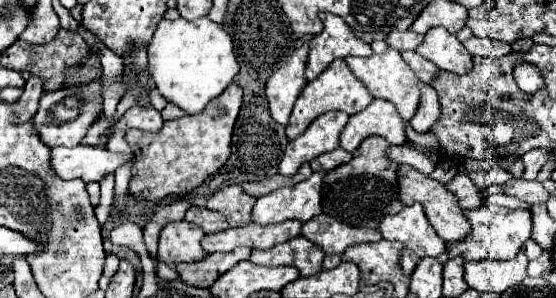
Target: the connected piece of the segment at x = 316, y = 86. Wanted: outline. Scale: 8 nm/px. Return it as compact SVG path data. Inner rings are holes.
M335 59L317 79L309 81L303 91L299 93L297 101L295 101L295 107L293 107L293 113L289 117L289 123L285 127L285 133L289 139L295 139L299 137L311 121L315 121L319 115L327 113L327 111L343 111L347 115L355 115L359 111L363 111L369 103L373 101L373 97L369 95L369 91L361 85L361 81L355 79L355 75L351 73L351 69L347 67L347 63L343 59Z

